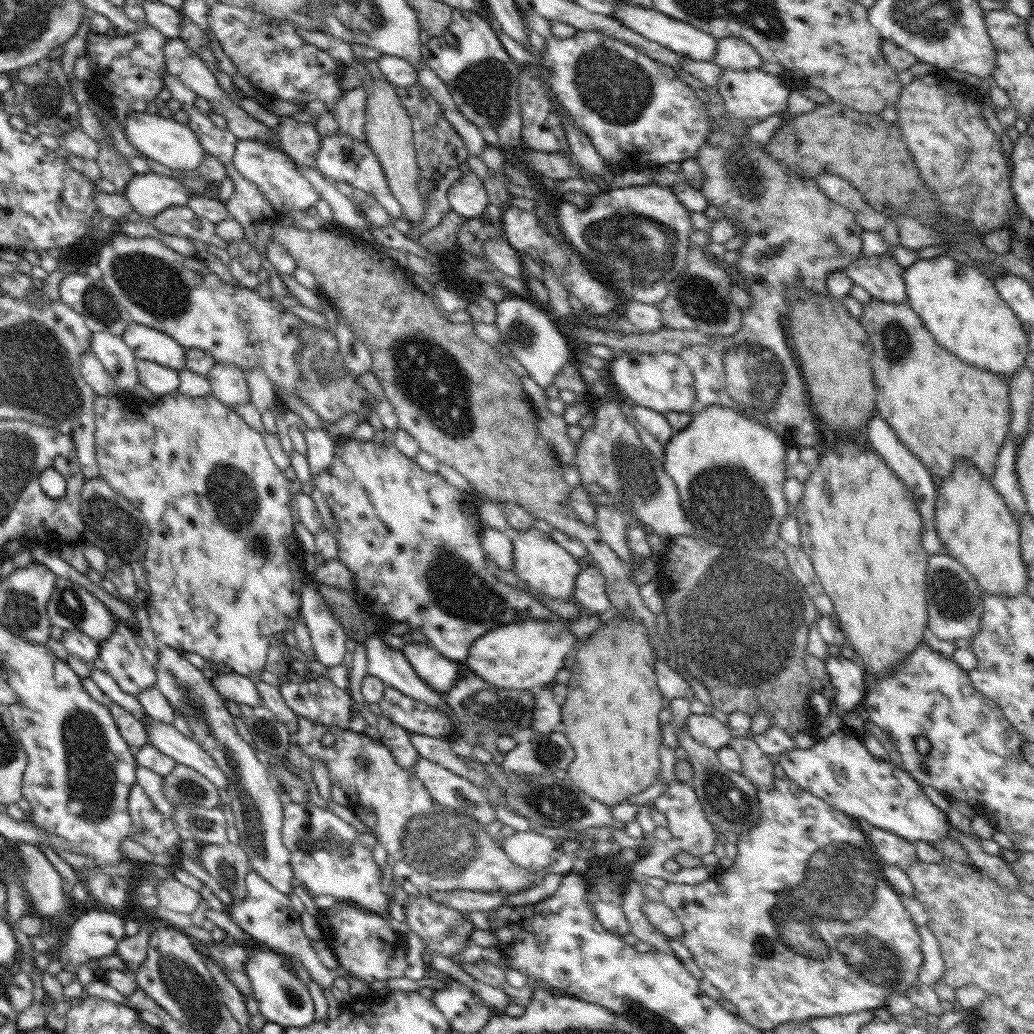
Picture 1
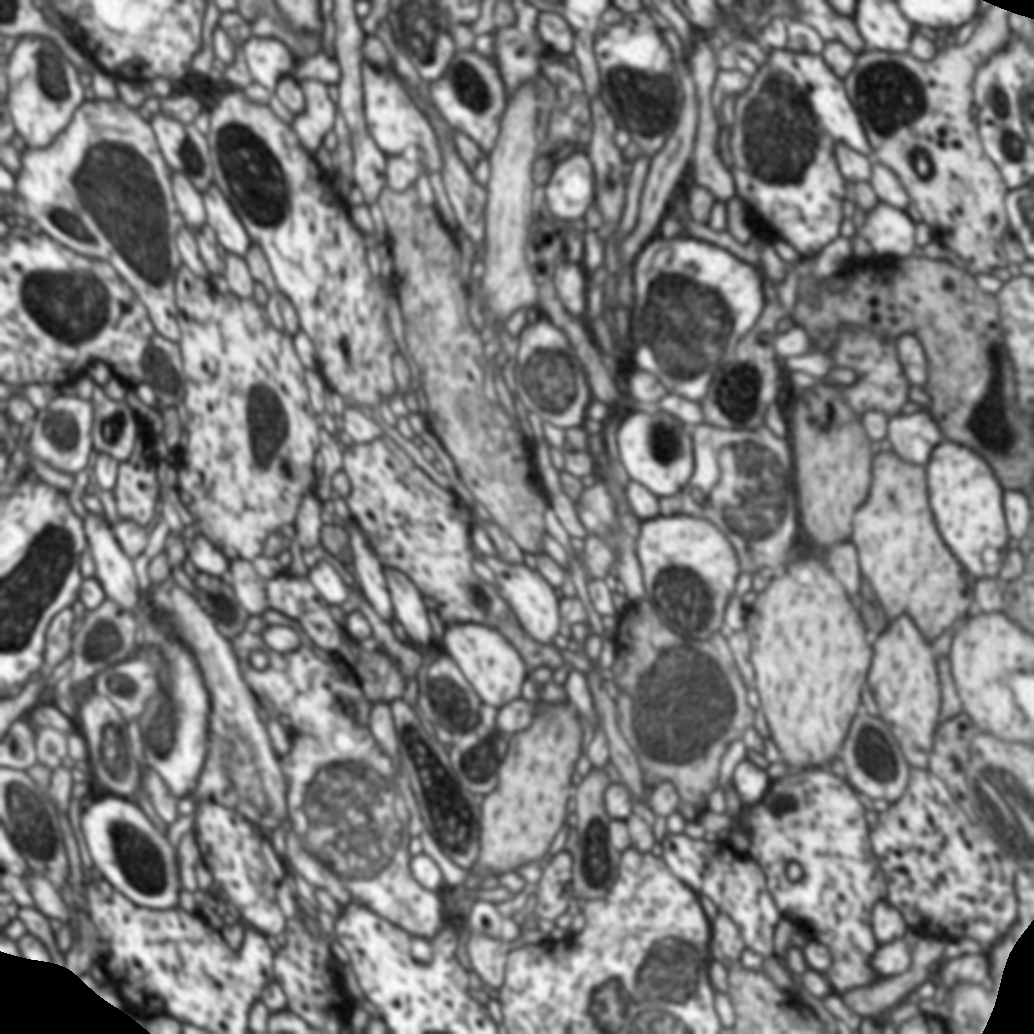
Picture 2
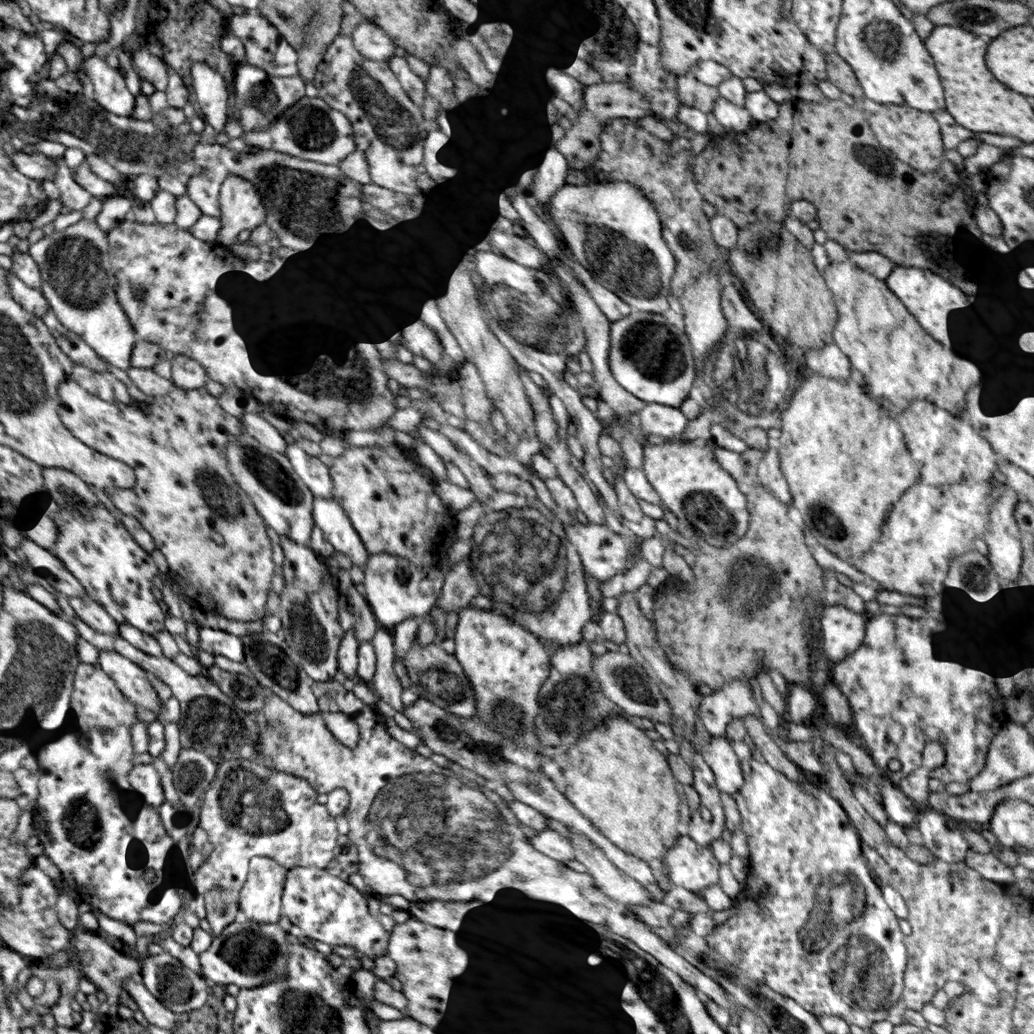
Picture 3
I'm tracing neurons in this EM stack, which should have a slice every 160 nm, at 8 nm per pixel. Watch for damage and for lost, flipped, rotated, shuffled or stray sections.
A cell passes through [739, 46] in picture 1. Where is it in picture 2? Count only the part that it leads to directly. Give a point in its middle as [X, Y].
[885, 182]

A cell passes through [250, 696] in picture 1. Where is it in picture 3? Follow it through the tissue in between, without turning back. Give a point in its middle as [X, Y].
[215, 641]

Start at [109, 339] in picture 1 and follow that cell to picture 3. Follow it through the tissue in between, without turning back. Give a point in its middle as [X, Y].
[32, 300]

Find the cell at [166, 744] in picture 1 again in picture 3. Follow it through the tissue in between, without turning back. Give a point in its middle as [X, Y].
[134, 681]

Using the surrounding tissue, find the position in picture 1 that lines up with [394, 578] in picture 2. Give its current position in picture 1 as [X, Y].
[388, 622]

